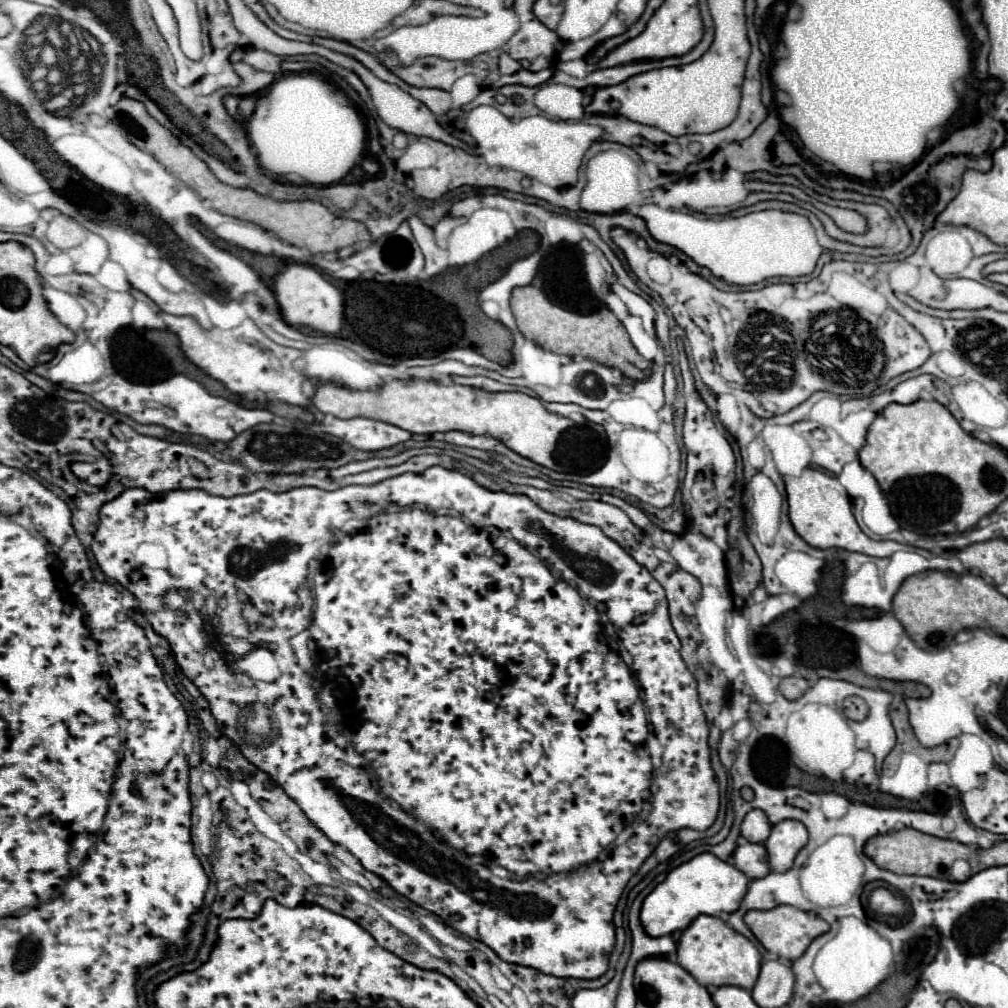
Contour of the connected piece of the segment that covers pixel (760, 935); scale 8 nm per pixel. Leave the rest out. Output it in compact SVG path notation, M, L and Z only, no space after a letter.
M789 905L775 907L773 911L749 911L745 915L745 923L751 929L751 933L757 937L757 941L767 951L771 951L771 953L775 953L783 959L789 959L789 961L799 959L815 937L829 931L829 923L825 923L815 913L807 913L807 911L801 911L801 909L789 907Z

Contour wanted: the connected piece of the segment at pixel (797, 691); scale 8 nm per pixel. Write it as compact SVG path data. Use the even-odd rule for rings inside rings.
M799 675L785 677L779 683L779 691L781 691L781 695L785 699L799 699L807 689L809 689L809 681L803 679L803 677L799 677Z

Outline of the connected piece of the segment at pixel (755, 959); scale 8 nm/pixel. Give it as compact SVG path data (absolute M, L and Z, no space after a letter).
M699 915L683 931L679 947L677 947L677 961L703 987L735 985L735 987L743 987L751 991L761 969L759 949L743 935L737 935L737 931L733 931L725 921L711 915Z

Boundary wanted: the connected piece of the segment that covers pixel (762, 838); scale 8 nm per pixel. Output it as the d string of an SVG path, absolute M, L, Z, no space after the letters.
M753 809L745 815L741 823L741 835L749 843L765 843L769 833L771 833L771 823L761 809Z

